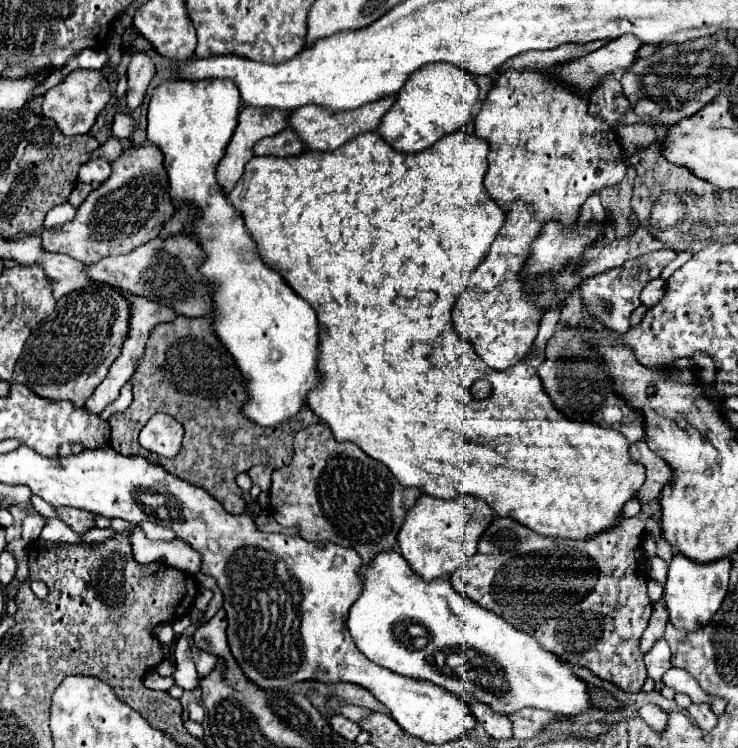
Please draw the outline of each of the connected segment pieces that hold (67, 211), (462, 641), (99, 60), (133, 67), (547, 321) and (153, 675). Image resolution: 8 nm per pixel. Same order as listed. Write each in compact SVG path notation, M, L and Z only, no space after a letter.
M68 202L52 208L52 210L48 212L48 216L44 218L44 228L54 228L54 226L62 226L62 224L70 222L72 216L74 216L74 212L76 212L76 210L74 210Z
M380 552L370 564L362 564L362 570L362 594L352 604L346 624L360 652L364 652L364 656L372 662L412 680L438 684L458 696L472 696L476 702L490 706L500 716L510 716L520 708L540 708L566 716L578 716L592 706L586 684L568 664L544 650L526 632L520 632L498 614L480 608L456 592L448 578L438 578L432 582L422 580L398 552Z
M90 48L90 50L82 50L78 56L74 56L74 58L66 64L64 70L54 72L54 76L56 76L56 82L62 82L62 80L68 76L68 72L72 72L72 70L78 70L78 68L102 70L102 68L108 66L108 62L110 62L110 56L108 56L106 52L98 52L98 50L92 50L92 48Z
M132 52L130 64L128 64L128 90L126 90L128 112L136 110L142 104L152 76L154 76L152 58L144 52Z
M558 308L552 310L552 312L548 312L548 314L542 318L542 322L540 322L540 332L538 332L536 340L534 340L534 348L536 348L536 350L544 350L544 348L546 348L548 340L552 338L552 334L554 334L554 330L556 330L556 326L558 326L558 320L560 320L560 310L558 310Z
M150 670L146 676L144 676L144 686L150 688L150 690L168 690L172 688L176 682L174 678L164 678L160 676L156 670Z

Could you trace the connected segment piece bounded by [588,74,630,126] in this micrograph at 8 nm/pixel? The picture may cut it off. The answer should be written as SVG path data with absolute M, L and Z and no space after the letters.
M614 74L608 76L608 80L604 80L604 84L600 84L600 88L592 92L592 96L588 96L588 102L590 102L588 112L592 116L608 120L610 126L618 124L624 112L630 108L626 96L622 94L622 84Z

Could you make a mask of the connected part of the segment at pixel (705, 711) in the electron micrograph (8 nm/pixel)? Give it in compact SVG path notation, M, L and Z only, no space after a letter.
M690 704L688 706L688 714L694 720L694 724L698 728L702 728L704 732L710 732L712 728L716 728L716 720L718 716L710 710L708 704Z

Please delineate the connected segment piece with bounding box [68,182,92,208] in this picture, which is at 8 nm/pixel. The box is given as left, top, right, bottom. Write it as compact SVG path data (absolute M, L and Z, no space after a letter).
M78 182L76 188L72 190L72 196L68 198L68 202L70 202L74 208L78 208L90 192L92 192L92 186L90 186L90 184L82 184L82 182Z

